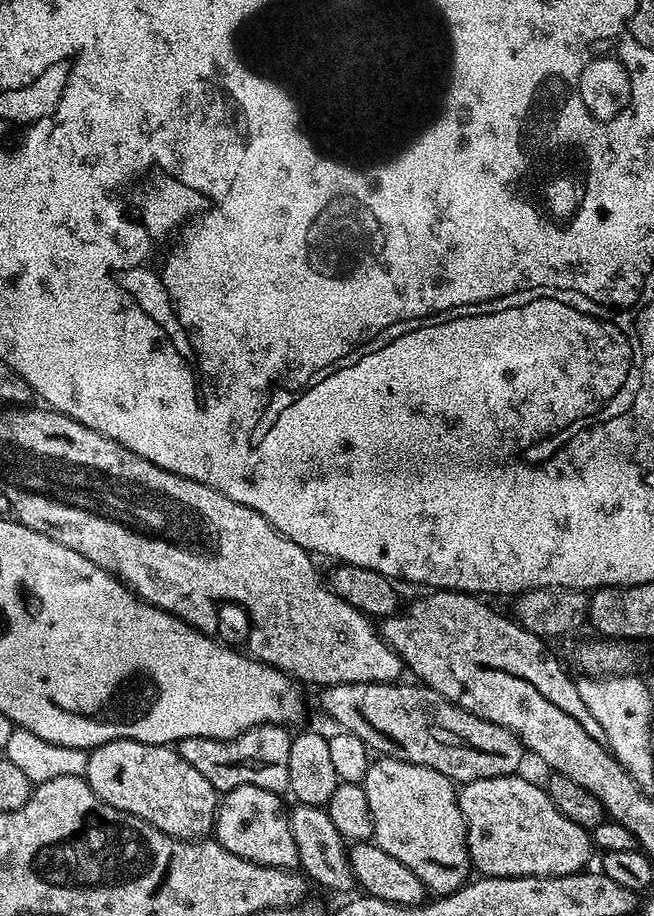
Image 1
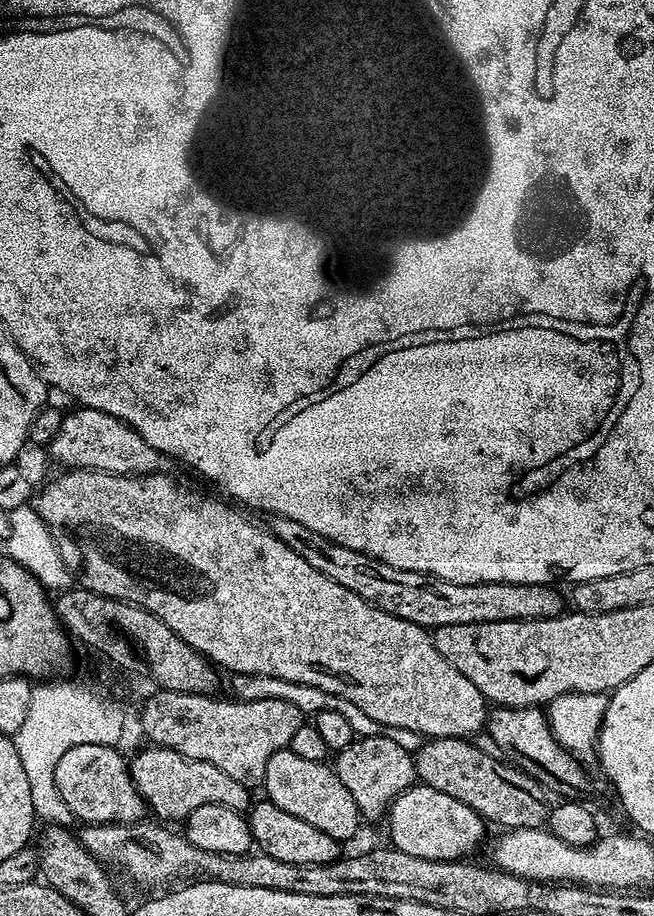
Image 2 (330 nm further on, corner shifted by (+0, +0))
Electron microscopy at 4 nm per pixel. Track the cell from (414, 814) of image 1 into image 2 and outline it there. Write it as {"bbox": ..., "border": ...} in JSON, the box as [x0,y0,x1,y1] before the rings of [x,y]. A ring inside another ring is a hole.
{"bbox":[334,736,418,821],"border":[[[362,736],[353,740],[350,746],[335,753],[334,767],[338,778],[342,778],[342,786],[354,794],[354,802],[358,802],[358,810],[365,821],[376,820],[379,816],[381,819],[396,798],[418,780],[413,753],[402,750],[402,746],[390,742],[390,738]]]}

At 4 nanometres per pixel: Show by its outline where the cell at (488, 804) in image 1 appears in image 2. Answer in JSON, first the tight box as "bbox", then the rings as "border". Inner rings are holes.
{"bbox":[386,783,486,860],"border":[[[415,783],[396,798],[386,813],[391,847],[427,860],[464,860],[484,840],[486,821],[458,798]]]}

